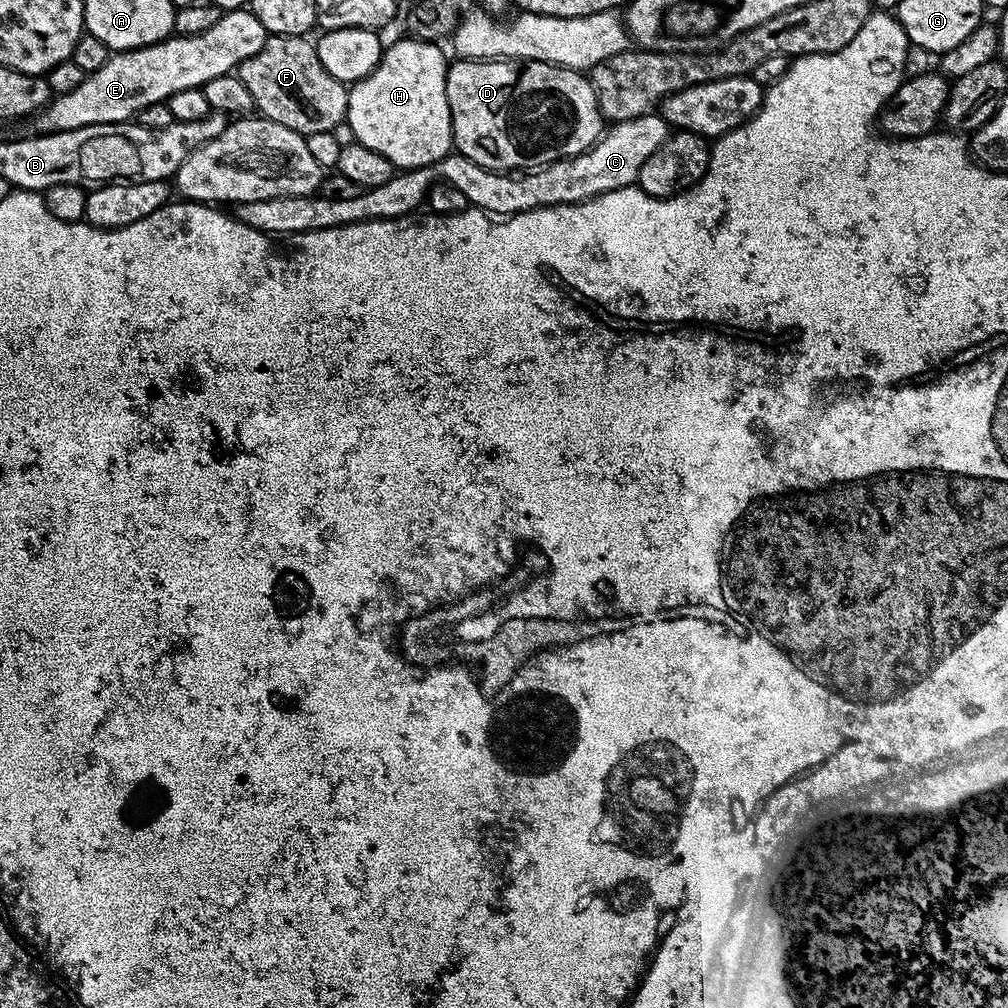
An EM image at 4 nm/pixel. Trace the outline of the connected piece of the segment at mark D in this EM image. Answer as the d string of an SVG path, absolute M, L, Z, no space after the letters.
M460 58L455 62L449 63L448 76L444 79L444 93L452 111L452 142L455 151L462 153L463 156L474 162L478 162L478 166L497 170L543 168L545 164L553 164L555 160L565 160L568 156L582 154L592 147L605 131L606 121L600 113L600 103L596 97L596 91L591 79L583 71L574 68L563 68L560 64L547 64L541 60L518 60L515 58L502 60L465 60Z

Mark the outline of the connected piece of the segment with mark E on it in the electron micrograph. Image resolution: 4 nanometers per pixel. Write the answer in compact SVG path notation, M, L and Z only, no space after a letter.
M247 7L237 8L235 12L224 12L210 30L197 36L177 36L175 34L166 40L160 40L145 48L135 48L129 52L118 52L109 55L106 63L91 74L85 75L84 80L74 90L53 95L52 99L31 117L37 133L49 133L78 130L79 127L94 126L95 124L116 124L131 121L133 117L151 104L163 104L174 94L191 88L203 89L210 78L229 75L250 54L258 54L264 45L266 33L262 22Z

